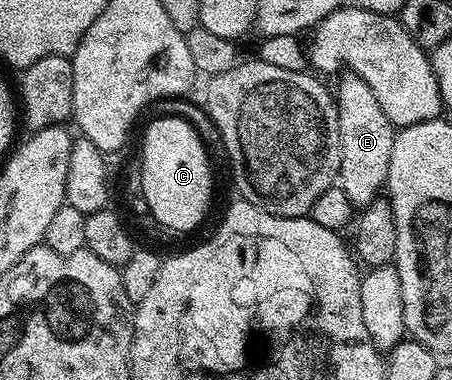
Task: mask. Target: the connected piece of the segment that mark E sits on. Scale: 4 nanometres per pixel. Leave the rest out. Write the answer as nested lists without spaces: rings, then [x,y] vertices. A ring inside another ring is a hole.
[[[351,74],[339,77],[340,85],[334,88],[338,110],[338,134],[340,135],[340,174],[338,186],[346,190],[353,209],[364,210],[381,195],[388,183],[390,150],[394,150],[397,129],[386,118],[386,110],[378,106],[374,90]],[[341,79],[341,80],[340,80]]]

